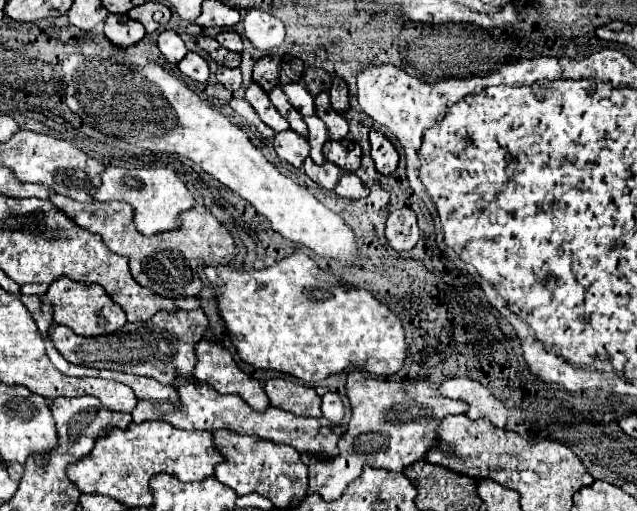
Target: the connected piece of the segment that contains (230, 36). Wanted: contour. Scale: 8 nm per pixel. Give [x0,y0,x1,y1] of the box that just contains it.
[216,31,242,53]

